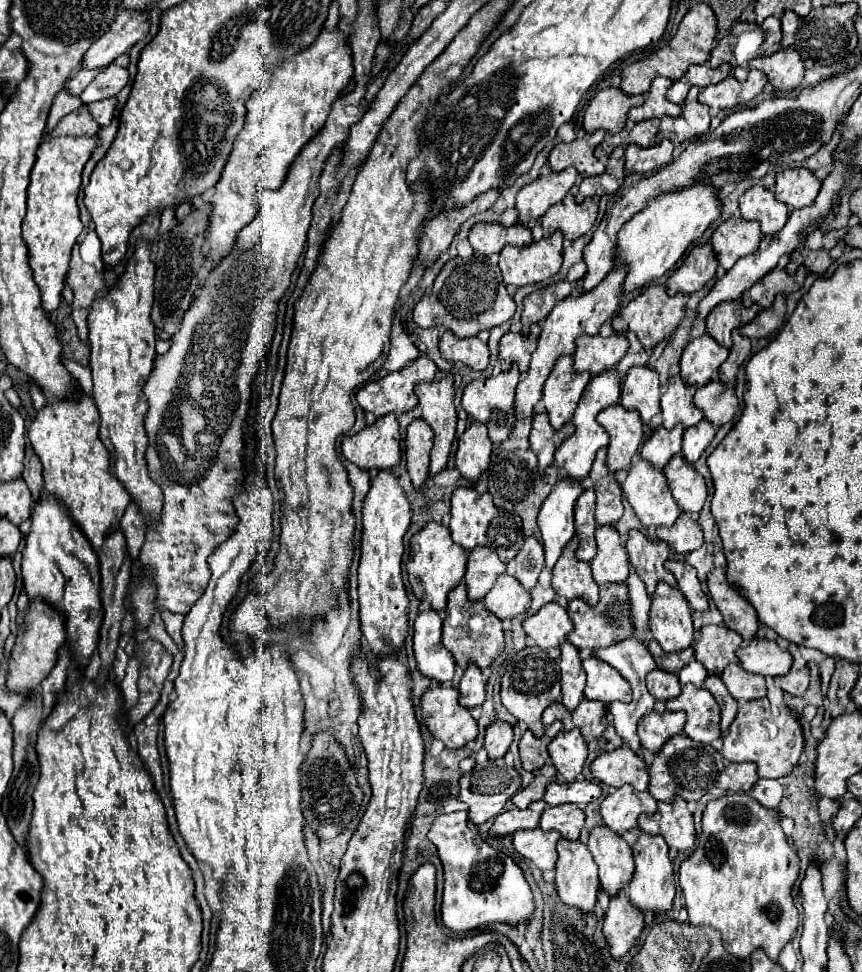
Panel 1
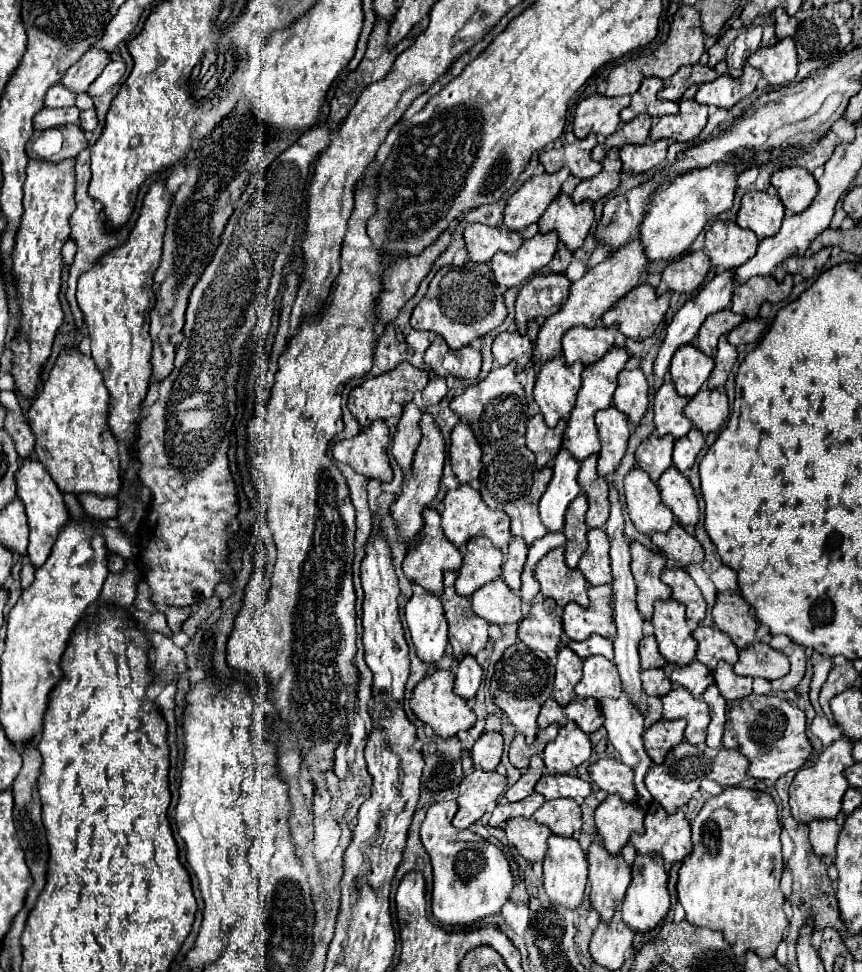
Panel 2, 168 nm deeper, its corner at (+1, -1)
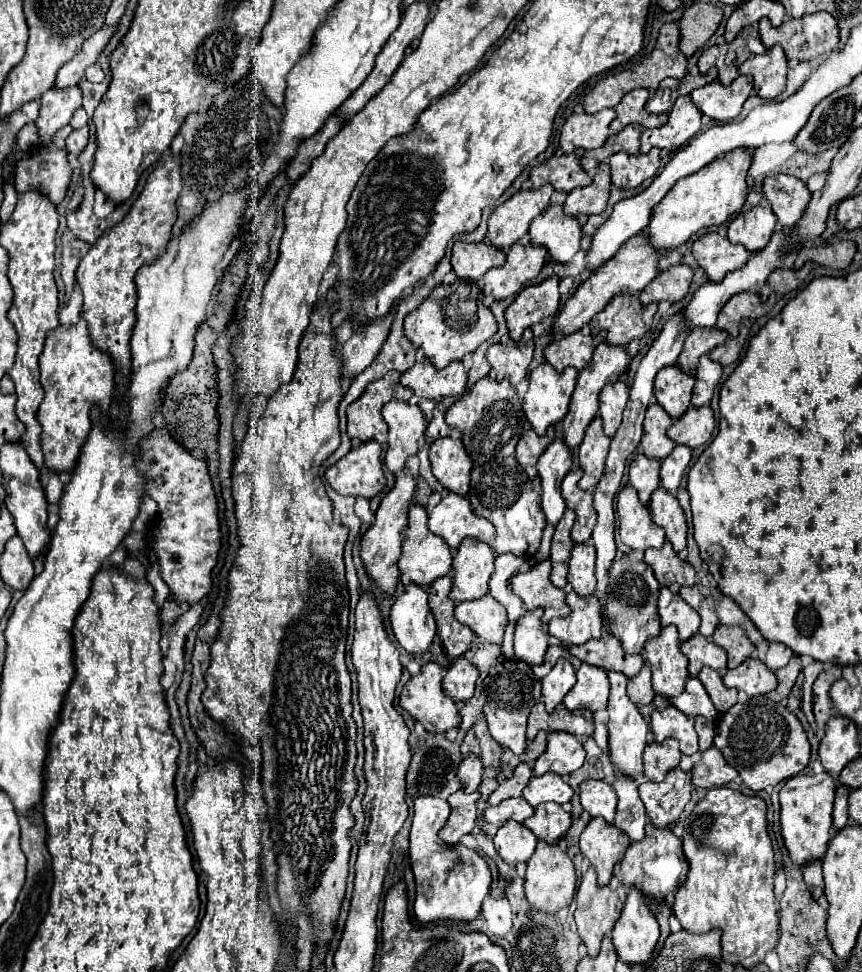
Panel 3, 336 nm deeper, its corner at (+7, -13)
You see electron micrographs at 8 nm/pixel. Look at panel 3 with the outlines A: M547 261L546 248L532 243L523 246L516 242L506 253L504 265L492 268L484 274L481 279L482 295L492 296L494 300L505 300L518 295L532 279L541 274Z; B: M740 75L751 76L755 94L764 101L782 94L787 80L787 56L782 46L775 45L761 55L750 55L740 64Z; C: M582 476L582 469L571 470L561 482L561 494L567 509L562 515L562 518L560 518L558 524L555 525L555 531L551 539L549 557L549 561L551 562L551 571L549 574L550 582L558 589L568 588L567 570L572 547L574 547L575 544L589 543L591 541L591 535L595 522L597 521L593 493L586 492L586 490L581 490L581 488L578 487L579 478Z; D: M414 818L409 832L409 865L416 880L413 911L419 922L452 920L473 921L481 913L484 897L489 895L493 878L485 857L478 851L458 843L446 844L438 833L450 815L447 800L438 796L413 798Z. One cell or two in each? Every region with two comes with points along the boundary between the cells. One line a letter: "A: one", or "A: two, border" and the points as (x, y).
A: one
B: one
C: two, border (567, 509), (574, 513), (574, 520), (569, 535), (570, 539), (575, 543)
D: one

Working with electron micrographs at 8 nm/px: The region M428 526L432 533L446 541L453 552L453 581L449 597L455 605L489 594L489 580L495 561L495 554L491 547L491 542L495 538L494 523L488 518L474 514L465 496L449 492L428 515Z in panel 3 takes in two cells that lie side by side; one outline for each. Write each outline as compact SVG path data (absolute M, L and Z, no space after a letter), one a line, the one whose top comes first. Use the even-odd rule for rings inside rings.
M449 492L428 515L428 526L432 533L440 536L455 552L464 538L477 538L491 542L495 538L495 526L488 518L474 514L465 496Z
M464 538L453 552L452 588L449 597L455 605L489 594L495 554L491 545L477 538Z

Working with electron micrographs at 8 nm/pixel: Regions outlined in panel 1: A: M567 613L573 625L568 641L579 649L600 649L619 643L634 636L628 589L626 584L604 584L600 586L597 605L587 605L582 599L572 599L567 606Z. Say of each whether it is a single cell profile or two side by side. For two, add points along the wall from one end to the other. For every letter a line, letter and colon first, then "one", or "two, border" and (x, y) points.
A: one

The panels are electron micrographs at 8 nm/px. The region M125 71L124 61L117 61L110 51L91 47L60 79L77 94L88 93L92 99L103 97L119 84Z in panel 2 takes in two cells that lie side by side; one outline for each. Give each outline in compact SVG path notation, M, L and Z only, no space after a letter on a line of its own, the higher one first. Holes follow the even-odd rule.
M91 47L83 58L76 62L60 79L62 85L67 86L77 94L87 93L90 84L100 76L100 73L110 61L115 60L110 51Z
M116 59L110 61L110 64L107 64L104 70L102 70L100 76L90 84L87 91L88 96L92 99L96 99L106 95L116 84L119 84L124 71L124 61L117 61Z

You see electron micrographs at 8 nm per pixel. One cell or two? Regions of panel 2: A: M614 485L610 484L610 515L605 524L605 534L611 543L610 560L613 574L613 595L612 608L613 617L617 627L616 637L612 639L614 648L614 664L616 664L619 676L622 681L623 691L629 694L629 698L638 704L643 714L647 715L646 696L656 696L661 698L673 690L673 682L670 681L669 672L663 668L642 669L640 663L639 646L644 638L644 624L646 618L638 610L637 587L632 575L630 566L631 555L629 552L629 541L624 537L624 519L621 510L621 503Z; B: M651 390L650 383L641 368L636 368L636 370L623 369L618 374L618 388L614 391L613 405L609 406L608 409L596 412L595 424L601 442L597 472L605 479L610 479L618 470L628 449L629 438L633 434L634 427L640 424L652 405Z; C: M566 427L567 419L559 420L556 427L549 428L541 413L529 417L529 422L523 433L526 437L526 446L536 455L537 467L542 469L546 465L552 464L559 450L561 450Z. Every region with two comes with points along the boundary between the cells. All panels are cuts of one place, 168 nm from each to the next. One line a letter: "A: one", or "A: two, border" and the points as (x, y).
A: two, border (643, 669), (640, 672), (641, 690), (646, 695)
B: two, border (613, 405), (627, 418), (633, 428)
C: one

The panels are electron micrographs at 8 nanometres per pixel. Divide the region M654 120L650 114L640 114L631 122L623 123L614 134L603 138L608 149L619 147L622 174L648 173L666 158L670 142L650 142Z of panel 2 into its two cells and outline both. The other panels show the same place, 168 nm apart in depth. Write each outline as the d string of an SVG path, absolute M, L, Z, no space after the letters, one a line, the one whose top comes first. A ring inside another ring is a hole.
M640 114L631 122L623 123L614 134L603 138L603 142L608 149L622 147L625 144L642 145L650 142L654 120L650 114Z
M658 140L642 145L625 144L619 147L622 174L638 175L648 173L666 158L670 142Z

